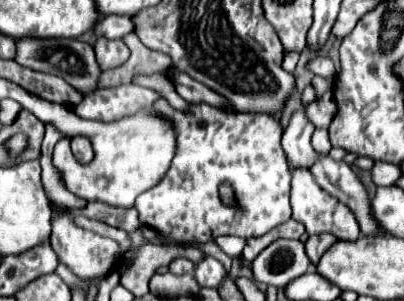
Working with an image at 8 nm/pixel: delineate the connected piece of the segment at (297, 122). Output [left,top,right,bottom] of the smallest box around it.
[281,108,317,168]

